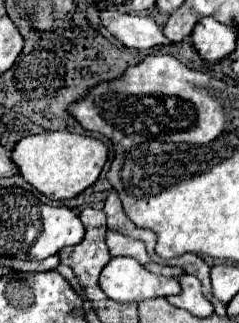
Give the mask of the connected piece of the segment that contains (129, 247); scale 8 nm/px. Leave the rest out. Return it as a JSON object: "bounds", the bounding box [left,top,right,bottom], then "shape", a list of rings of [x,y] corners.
{"bounds":[106,231,184,277],"shape":[[[108,231],[106,233],[106,245],[110,249],[110,255],[112,257],[134,257],[138,259],[146,269],[154,271],[154,273],[162,273],[162,275],[170,275],[170,277],[178,277],[182,275],[184,271],[178,269],[178,267],[164,267],[164,265],[158,265],[154,263],[148,253],[146,253],[146,247],[142,241],[136,241],[136,239],[130,239],[126,235],[120,235],[118,231]]]}

